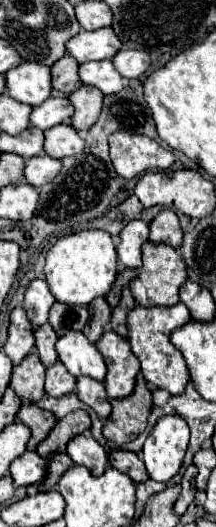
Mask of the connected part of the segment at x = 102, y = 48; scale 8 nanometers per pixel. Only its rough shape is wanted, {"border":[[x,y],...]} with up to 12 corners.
{"border":[[113,28],[83,30],[67,52],[81,64],[113,58],[123,44]]}

